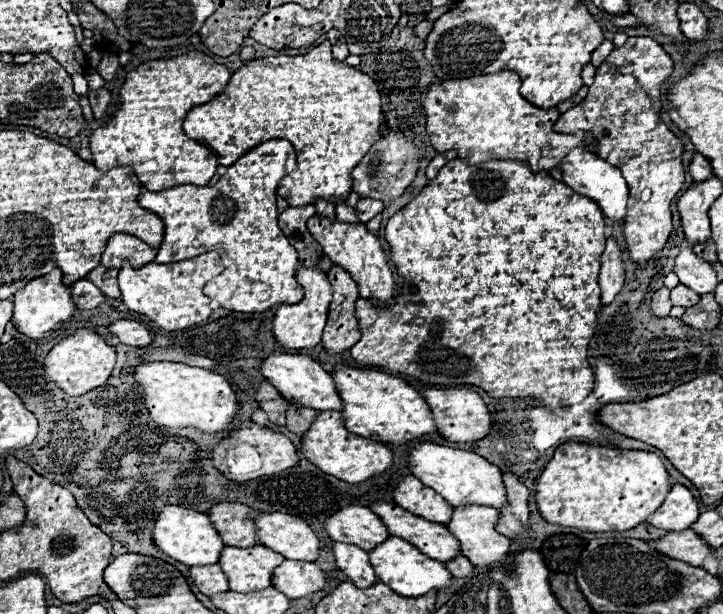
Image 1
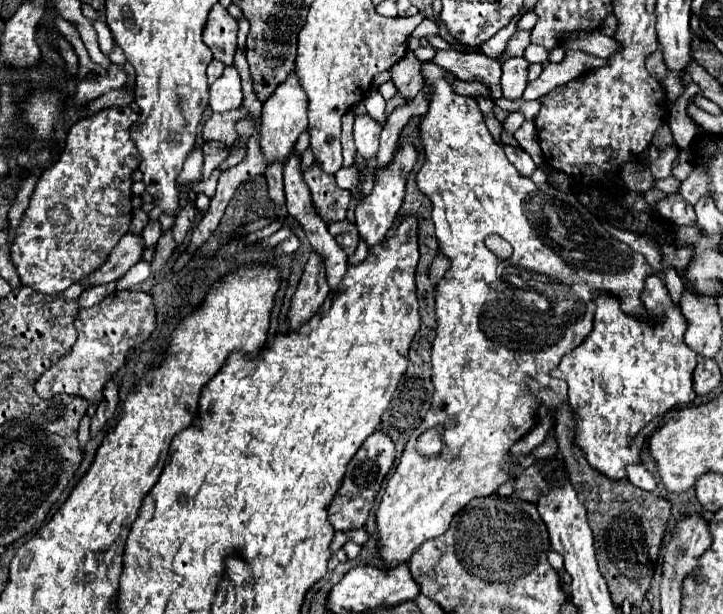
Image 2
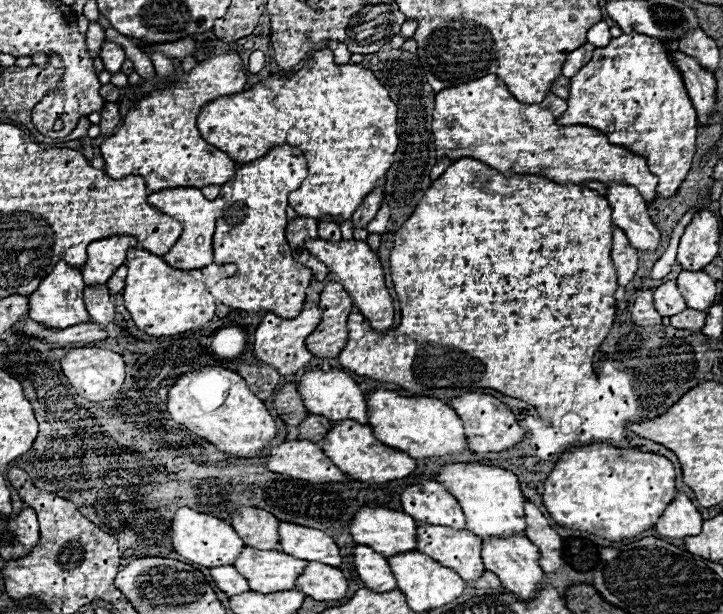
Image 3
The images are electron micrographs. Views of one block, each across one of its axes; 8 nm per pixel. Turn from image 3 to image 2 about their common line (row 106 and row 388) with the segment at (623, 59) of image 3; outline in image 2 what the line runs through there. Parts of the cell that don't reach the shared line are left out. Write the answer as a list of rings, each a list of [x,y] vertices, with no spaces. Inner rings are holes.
[[[646,276],[646,288],[642,292],[642,304],[650,316],[664,316],[666,320],[660,324],[652,324],[634,316],[628,316],[620,310],[618,298],[610,294],[594,296],[596,302],[596,318],[594,318],[594,332],[570,354],[566,354],[560,364],[552,370],[552,376],[564,378],[568,384],[568,402],[574,412],[576,420],[576,436],[574,444],[582,450],[584,458],[592,468],[602,472],[606,478],[624,480],[628,464],[642,464],[640,450],[644,446],[646,434],[644,428],[660,414],[666,414],[672,408],[680,408],[690,404],[694,394],[692,372],[696,368],[696,352],[690,350],[684,342],[686,320],[676,306],[666,286],[658,276]]]

